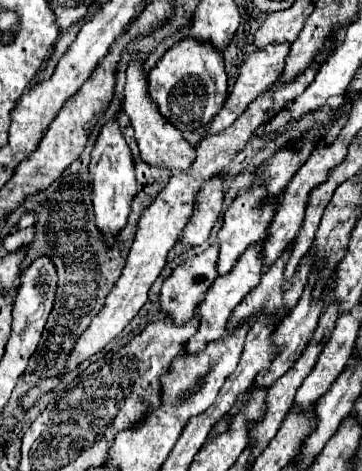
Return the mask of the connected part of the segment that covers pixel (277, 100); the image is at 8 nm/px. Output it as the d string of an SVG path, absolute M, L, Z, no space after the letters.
M310 66L306 68L294 82L290 82L290 86L284 86L280 90L268 90L264 94L260 94L246 110L242 116L238 116L234 120L232 126L228 126L226 130L218 132L218 134L212 134L212 136L206 136L198 146L196 146L196 160L192 162L190 170L186 172L174 172L168 180L168 184L164 186L164 190L154 198L154 202L150 204L150 208L142 214L140 222L138 222L138 230L136 230L136 236L134 236L134 242L132 242L132 248L130 248L130 254L126 258L126 264L124 264L124 270L122 270L122 276L118 278L118 282L114 284L114 288L110 290L110 294L106 296L106 304L104 308L92 318L90 326L78 336L74 348L68 352L68 360L66 360L66 366L62 372L54 374L54 376L46 376L46 378L40 378L40 382L30 388L22 400L20 400L20 408L32 408L44 394L48 394L52 388L58 386L58 382L62 380L64 374L76 370L82 360L88 360L90 356L98 354L114 336L118 336L124 326L138 314L138 310L144 306L146 302L146 296L148 296L148 290L150 286L154 284L154 280L160 276L164 264L166 264L166 256L170 252L170 248L176 244L182 228L186 226L190 214L192 214L192 208L194 208L194 198L196 194L202 190L202 186L212 178L216 176L224 166L230 164L230 160L240 152L244 150L246 142L252 138L254 130L266 122L266 118L270 118L270 114L274 114L274 110L280 110L290 98L296 98L298 94L302 94L302 90L306 88L306 82L312 82L314 80L314 74L316 74L316 68Z

